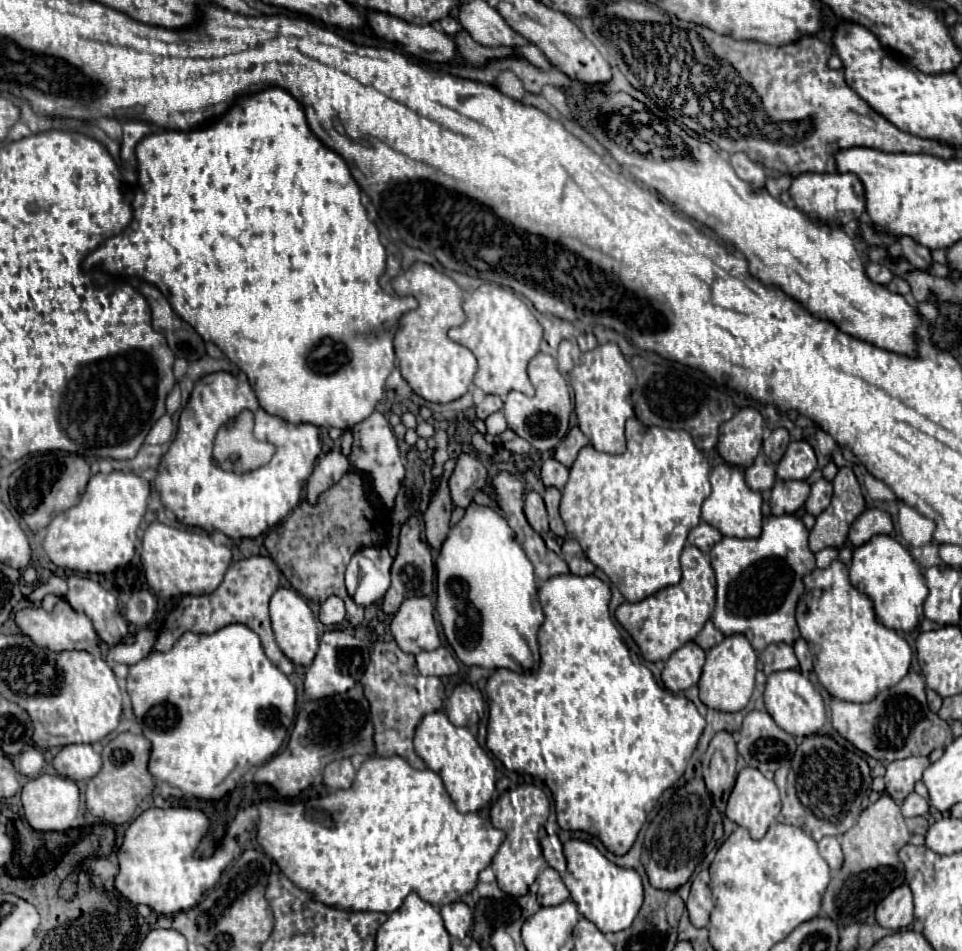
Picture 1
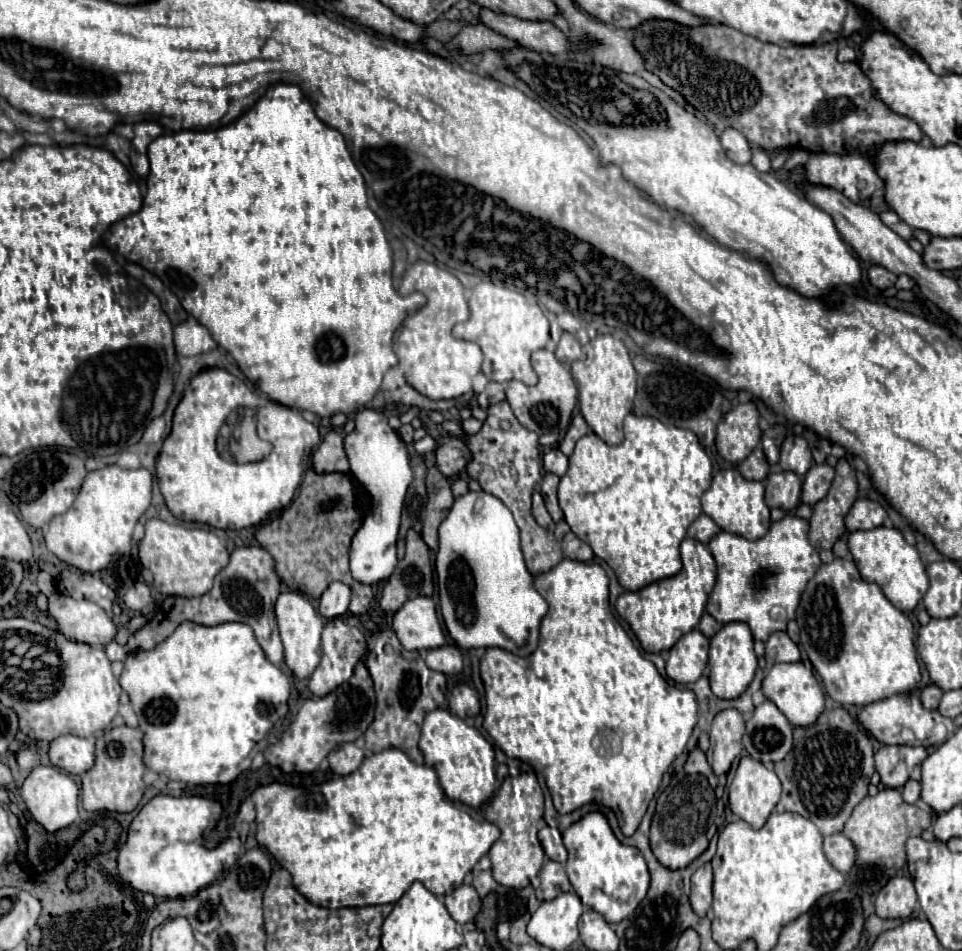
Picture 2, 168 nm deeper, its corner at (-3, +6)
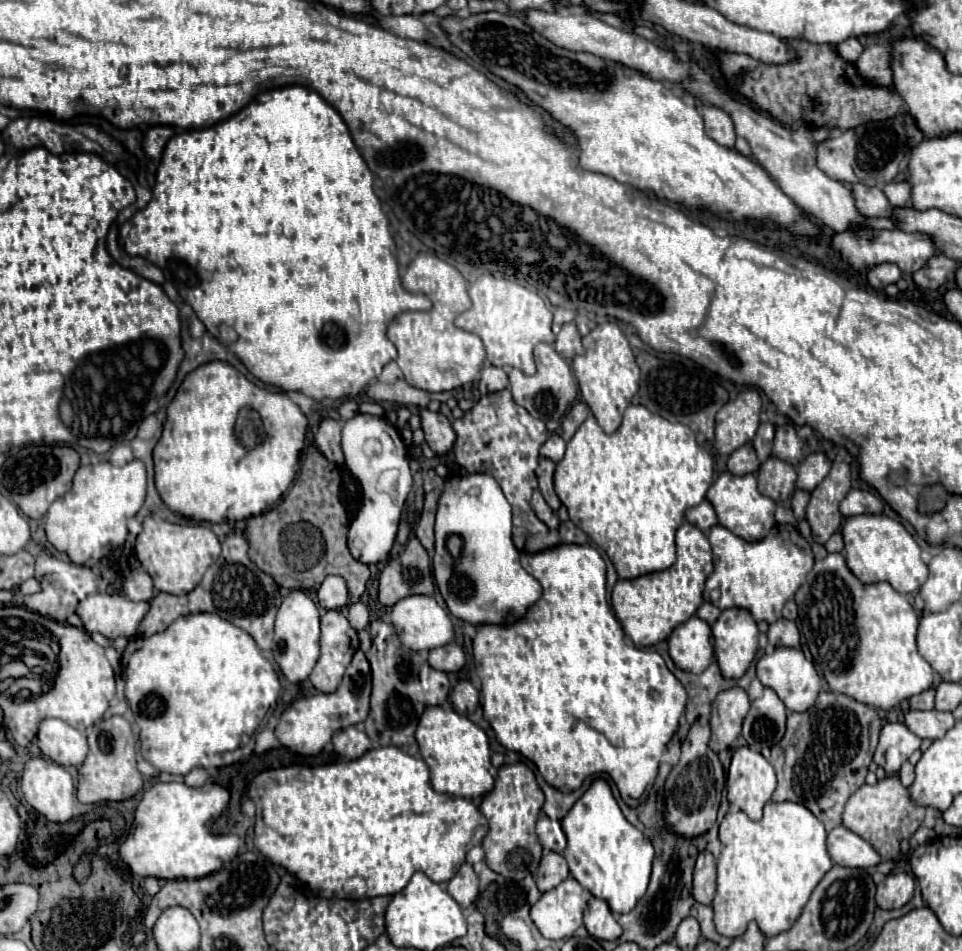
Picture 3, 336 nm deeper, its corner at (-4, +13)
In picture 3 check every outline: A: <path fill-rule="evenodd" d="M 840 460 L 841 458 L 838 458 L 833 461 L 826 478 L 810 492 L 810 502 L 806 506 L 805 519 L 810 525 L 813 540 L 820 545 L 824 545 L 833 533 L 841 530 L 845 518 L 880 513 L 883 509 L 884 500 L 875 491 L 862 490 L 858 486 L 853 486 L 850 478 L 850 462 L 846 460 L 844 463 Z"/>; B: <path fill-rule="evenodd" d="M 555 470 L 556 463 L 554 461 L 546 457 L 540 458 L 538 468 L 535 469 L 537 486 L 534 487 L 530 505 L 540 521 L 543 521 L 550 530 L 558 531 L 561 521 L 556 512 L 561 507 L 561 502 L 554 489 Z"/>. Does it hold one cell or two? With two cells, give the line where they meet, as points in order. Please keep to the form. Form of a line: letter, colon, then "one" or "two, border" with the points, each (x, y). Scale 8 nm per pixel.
A: two, border (852, 485), (838, 505), (839, 512), (844, 518)
B: two, border (536, 486), (545, 502), (555, 512)

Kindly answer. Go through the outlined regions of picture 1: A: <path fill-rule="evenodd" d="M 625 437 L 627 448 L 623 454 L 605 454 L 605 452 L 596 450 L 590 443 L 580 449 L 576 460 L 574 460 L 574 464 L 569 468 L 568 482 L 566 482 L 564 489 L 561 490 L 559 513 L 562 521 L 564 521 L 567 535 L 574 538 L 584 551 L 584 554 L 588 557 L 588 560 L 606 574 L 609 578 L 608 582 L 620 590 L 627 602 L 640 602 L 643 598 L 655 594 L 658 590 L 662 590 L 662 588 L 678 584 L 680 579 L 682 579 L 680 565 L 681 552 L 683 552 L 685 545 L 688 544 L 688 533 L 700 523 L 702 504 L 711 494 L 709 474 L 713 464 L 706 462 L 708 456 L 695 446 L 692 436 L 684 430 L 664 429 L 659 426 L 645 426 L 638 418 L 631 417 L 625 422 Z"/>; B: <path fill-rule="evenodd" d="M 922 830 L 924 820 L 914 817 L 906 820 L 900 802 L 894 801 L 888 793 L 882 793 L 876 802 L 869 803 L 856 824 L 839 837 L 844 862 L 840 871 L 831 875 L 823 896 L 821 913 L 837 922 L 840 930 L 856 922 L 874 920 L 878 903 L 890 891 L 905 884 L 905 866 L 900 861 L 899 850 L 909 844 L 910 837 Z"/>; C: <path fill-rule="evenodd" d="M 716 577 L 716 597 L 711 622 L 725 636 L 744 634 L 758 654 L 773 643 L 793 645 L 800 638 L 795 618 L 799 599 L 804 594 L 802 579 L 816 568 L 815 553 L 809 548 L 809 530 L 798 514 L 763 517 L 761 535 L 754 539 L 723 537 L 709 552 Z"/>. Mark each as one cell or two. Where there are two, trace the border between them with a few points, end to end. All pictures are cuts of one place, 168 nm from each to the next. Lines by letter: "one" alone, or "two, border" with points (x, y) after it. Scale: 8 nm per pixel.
A: one
B: one
C: one

